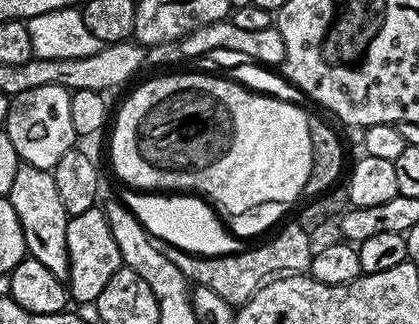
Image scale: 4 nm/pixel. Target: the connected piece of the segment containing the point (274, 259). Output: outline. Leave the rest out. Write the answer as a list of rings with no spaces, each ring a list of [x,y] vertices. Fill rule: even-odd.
[[[289,223],[285,225],[283,231],[277,237],[271,237],[265,245],[259,245],[253,249],[247,249],[241,253],[227,253],[221,257],[201,257],[198,253],[186,254],[178,246],[164,241],[161,237],[152,237],[152,245],[178,267],[178,271],[187,274],[190,267],[184,260],[190,264],[196,265],[197,273],[191,274],[190,281],[193,286],[209,289],[222,295],[226,303],[233,307],[244,305],[254,294],[267,285],[277,275],[304,275],[311,270],[312,255],[309,250],[310,233],[309,230],[302,228],[299,223]],[[219,265],[224,265],[219,269]]]

